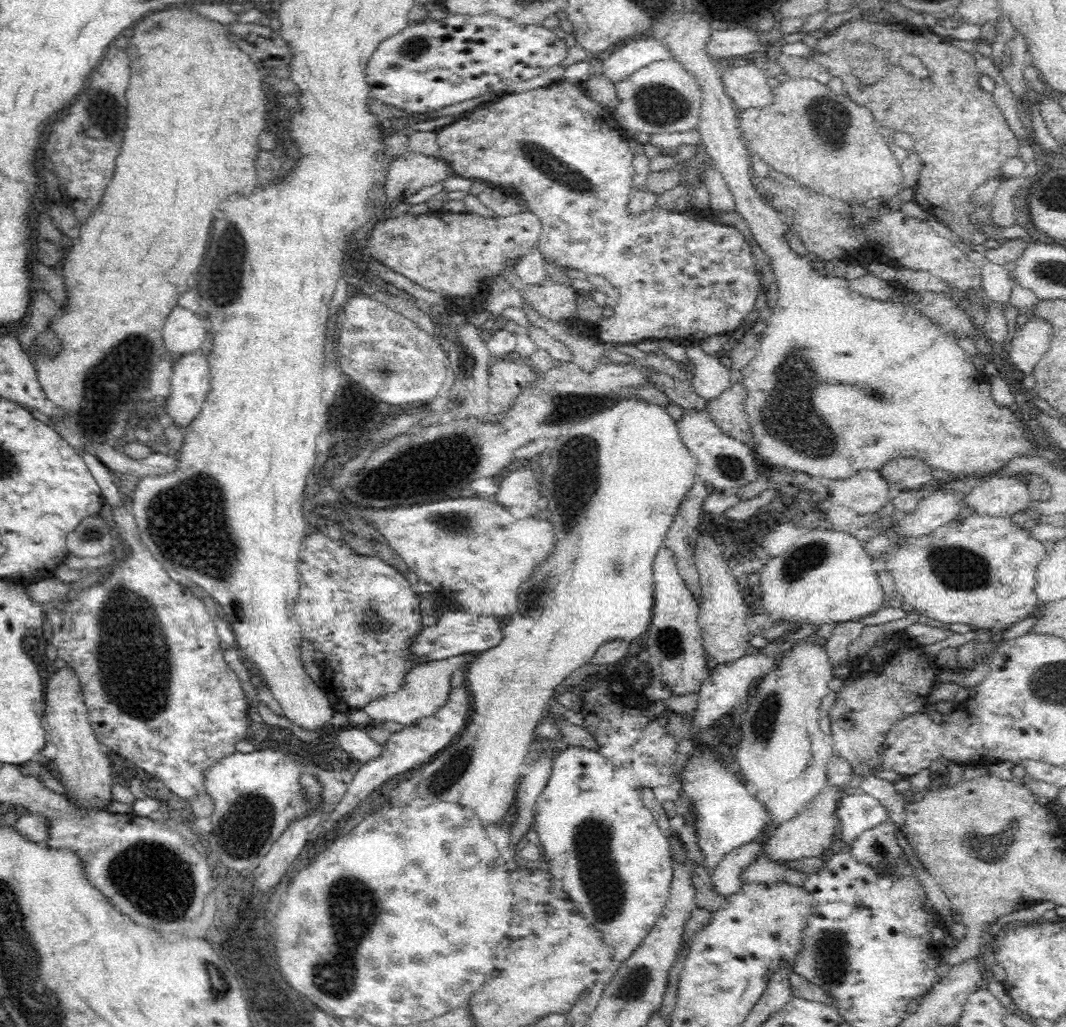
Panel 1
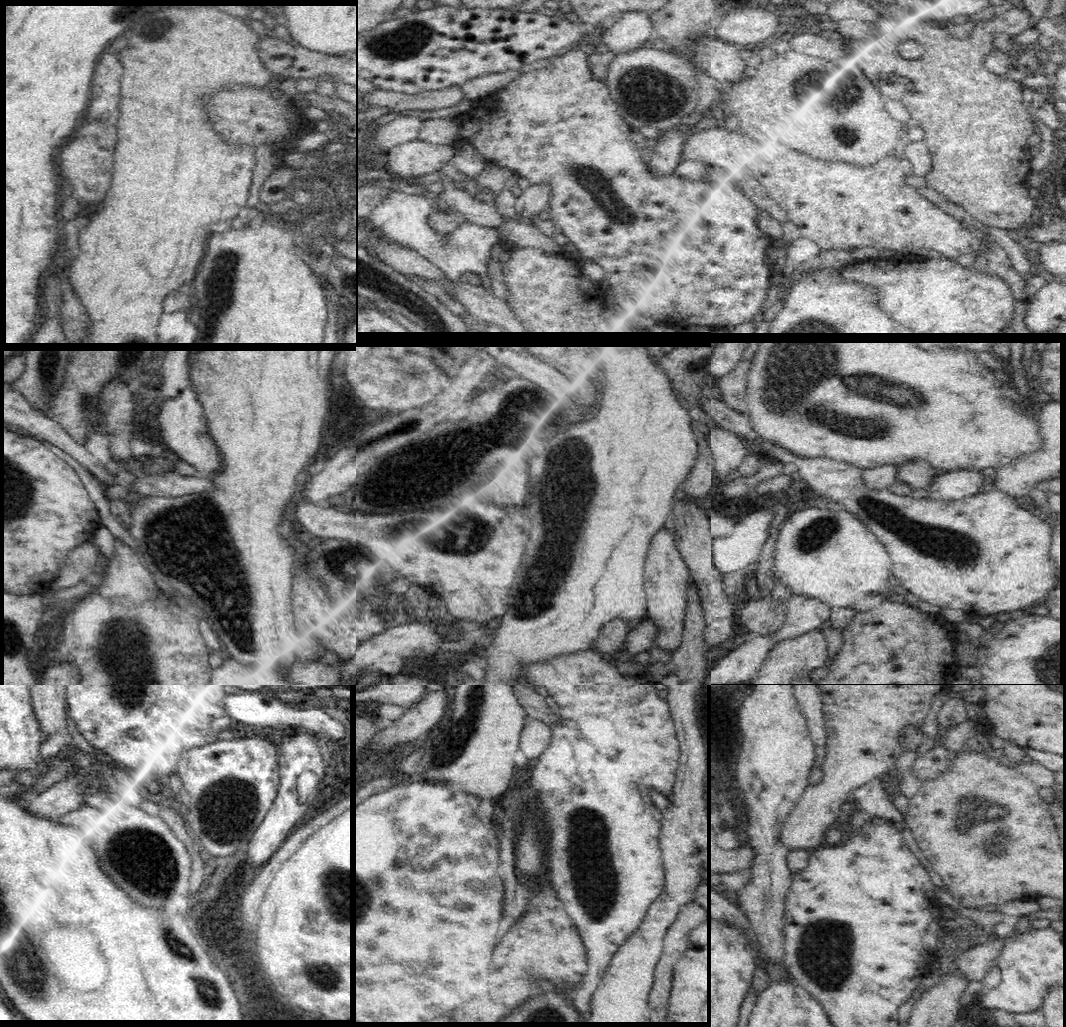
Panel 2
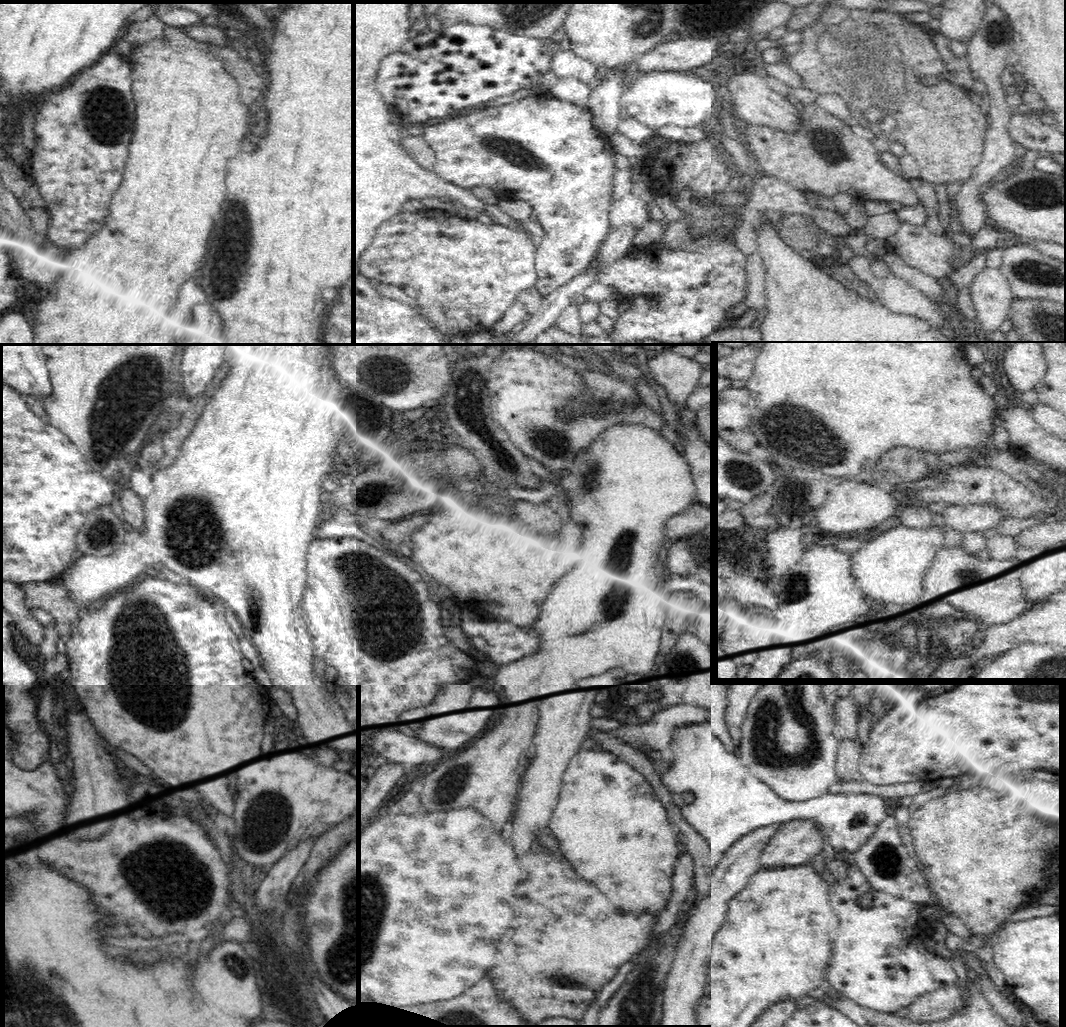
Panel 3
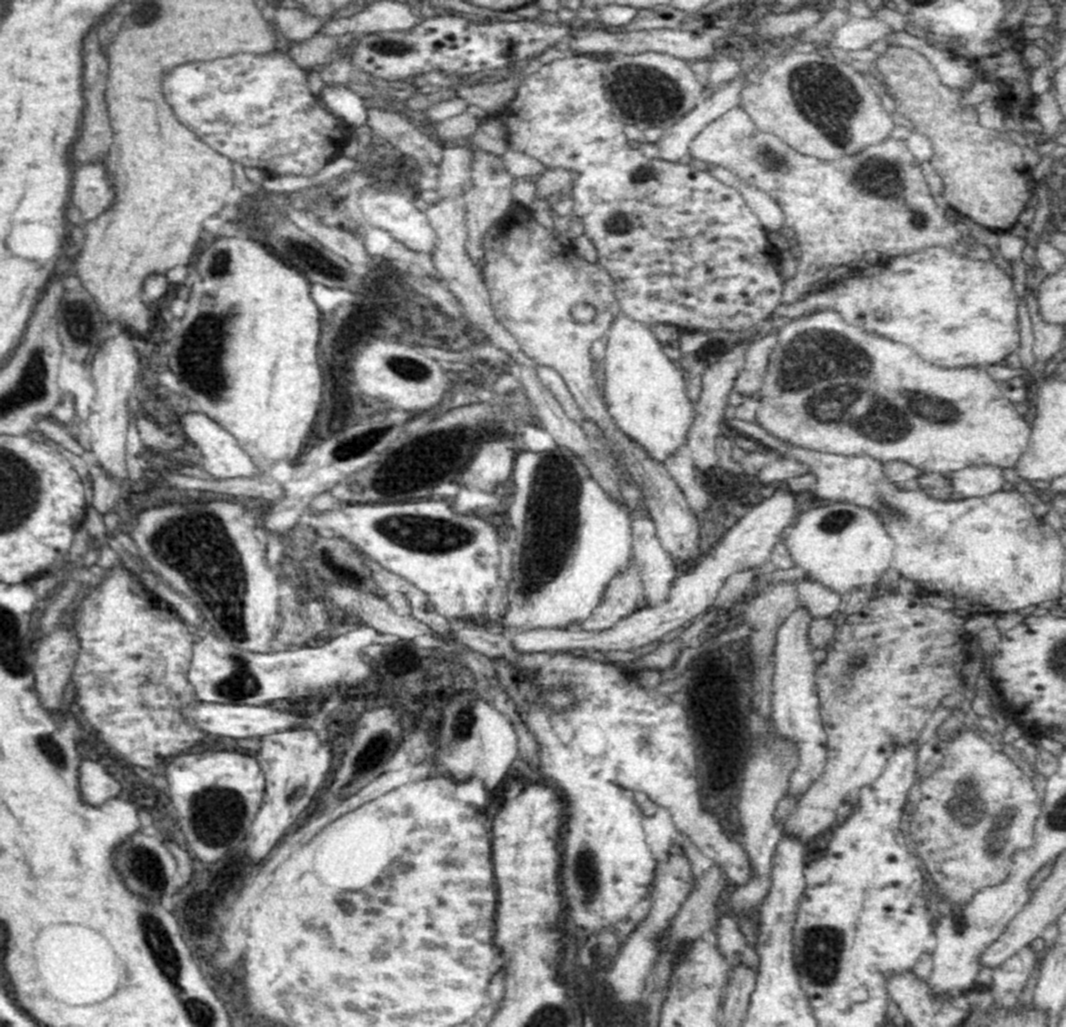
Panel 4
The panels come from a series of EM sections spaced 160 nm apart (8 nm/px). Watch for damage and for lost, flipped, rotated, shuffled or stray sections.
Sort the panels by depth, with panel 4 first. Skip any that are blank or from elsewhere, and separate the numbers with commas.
4, 2, 1, 3

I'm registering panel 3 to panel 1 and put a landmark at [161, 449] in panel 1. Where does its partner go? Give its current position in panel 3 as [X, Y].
[168, 457]

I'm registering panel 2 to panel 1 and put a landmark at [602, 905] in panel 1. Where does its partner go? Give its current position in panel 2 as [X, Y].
[601, 896]

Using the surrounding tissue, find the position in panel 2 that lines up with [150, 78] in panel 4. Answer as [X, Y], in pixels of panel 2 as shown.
[152, 87]

